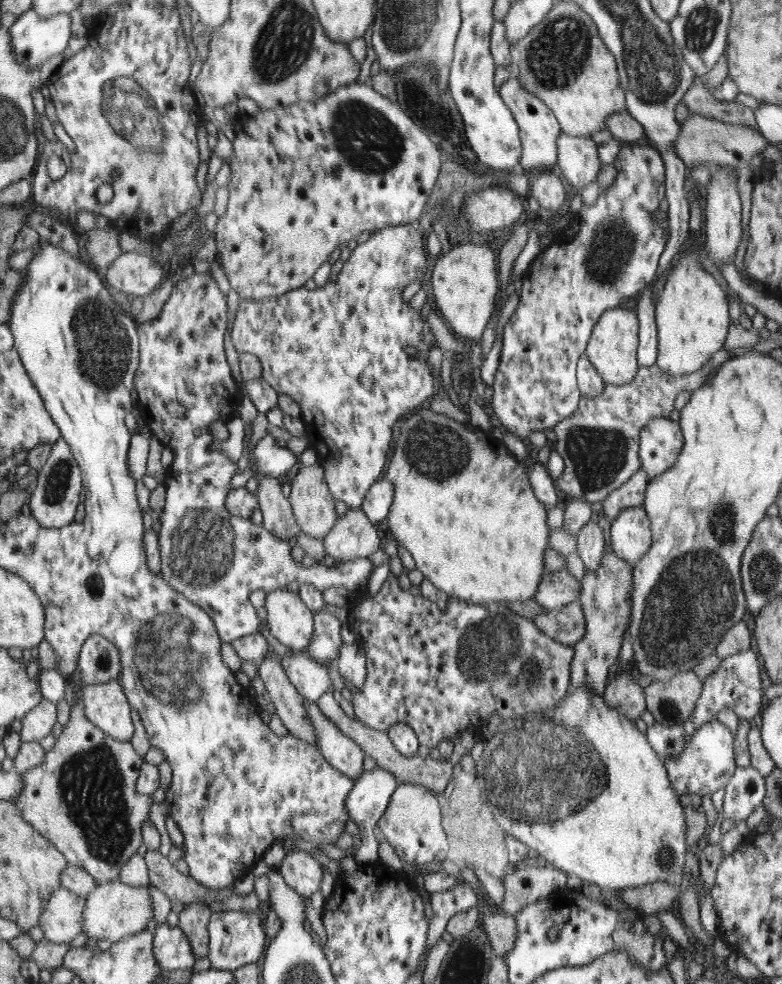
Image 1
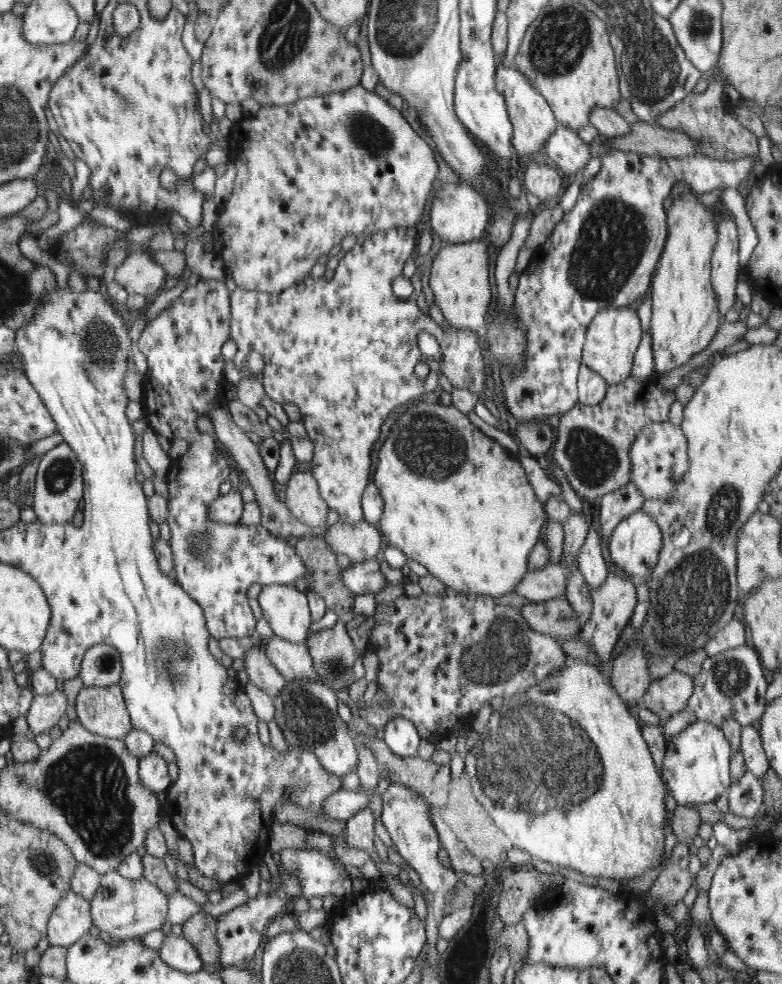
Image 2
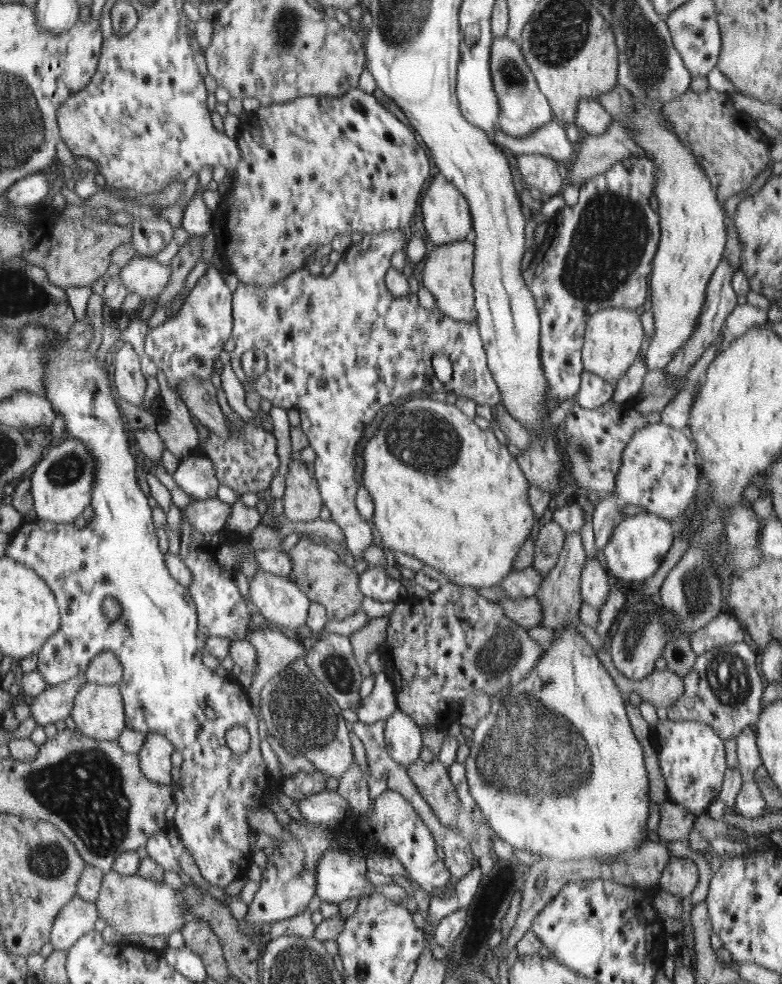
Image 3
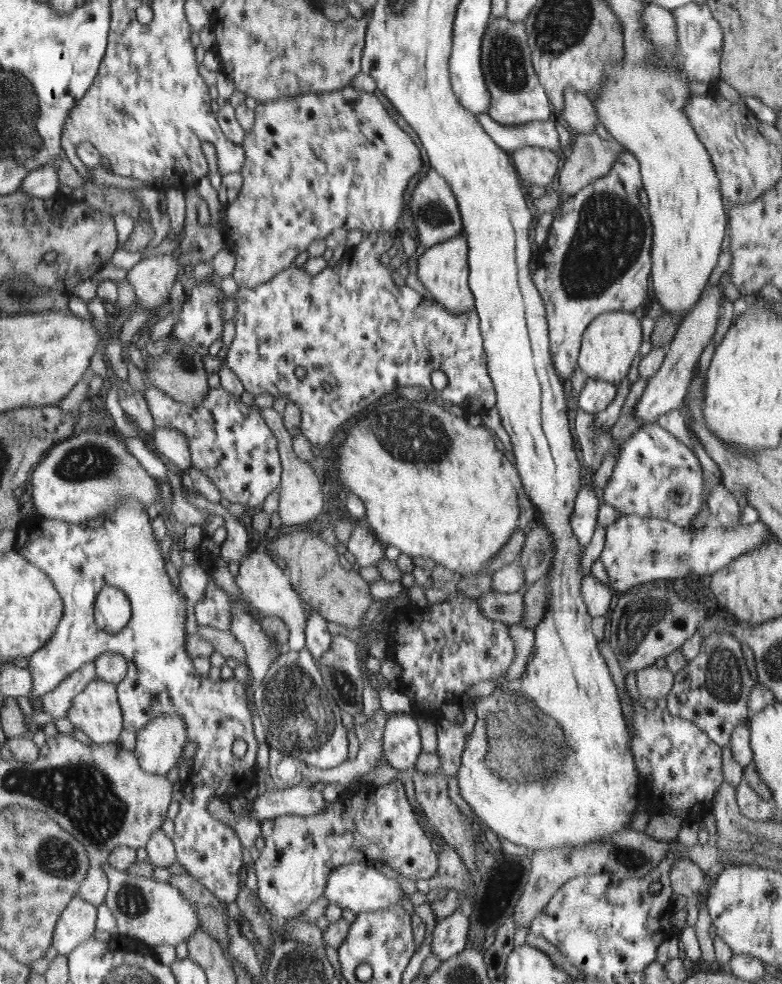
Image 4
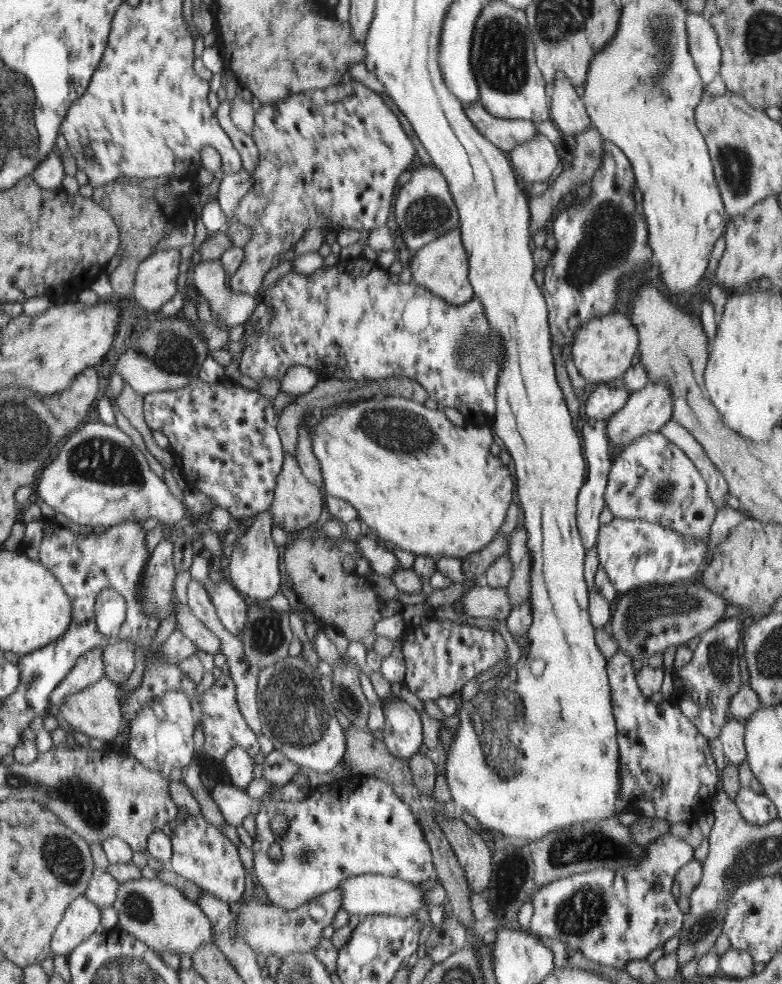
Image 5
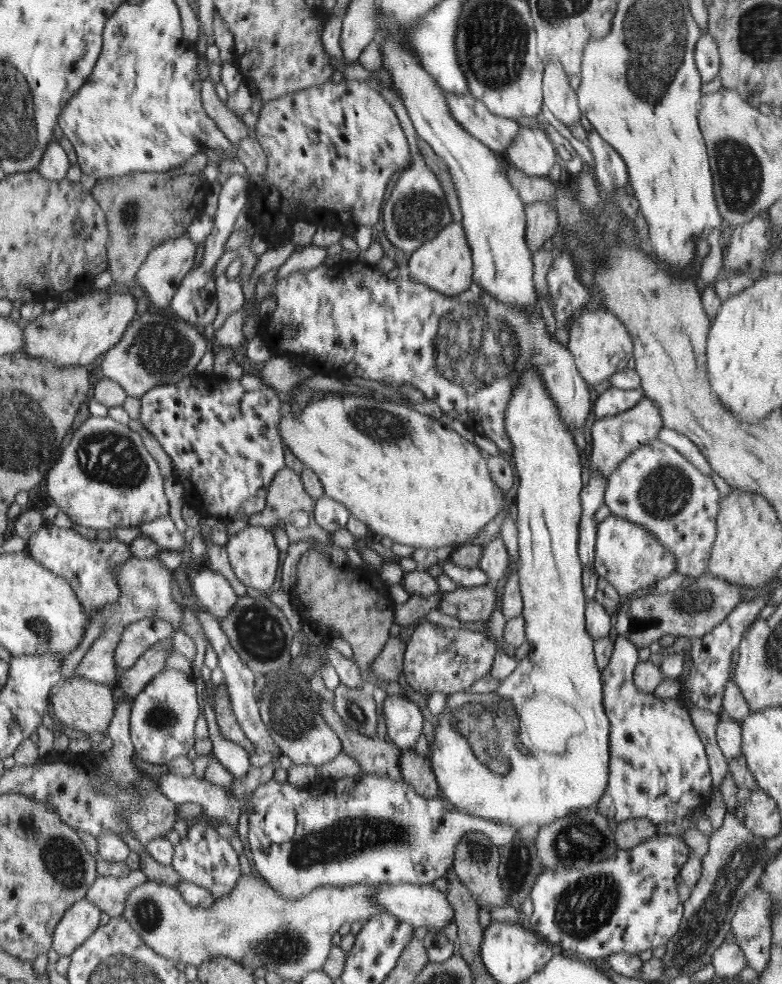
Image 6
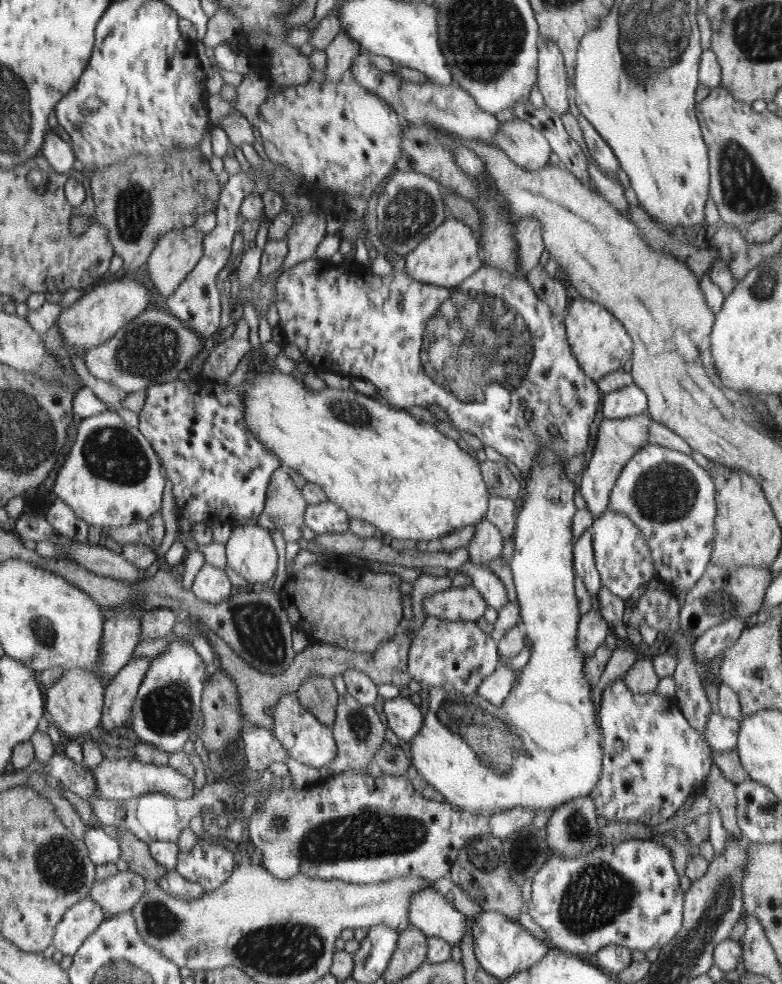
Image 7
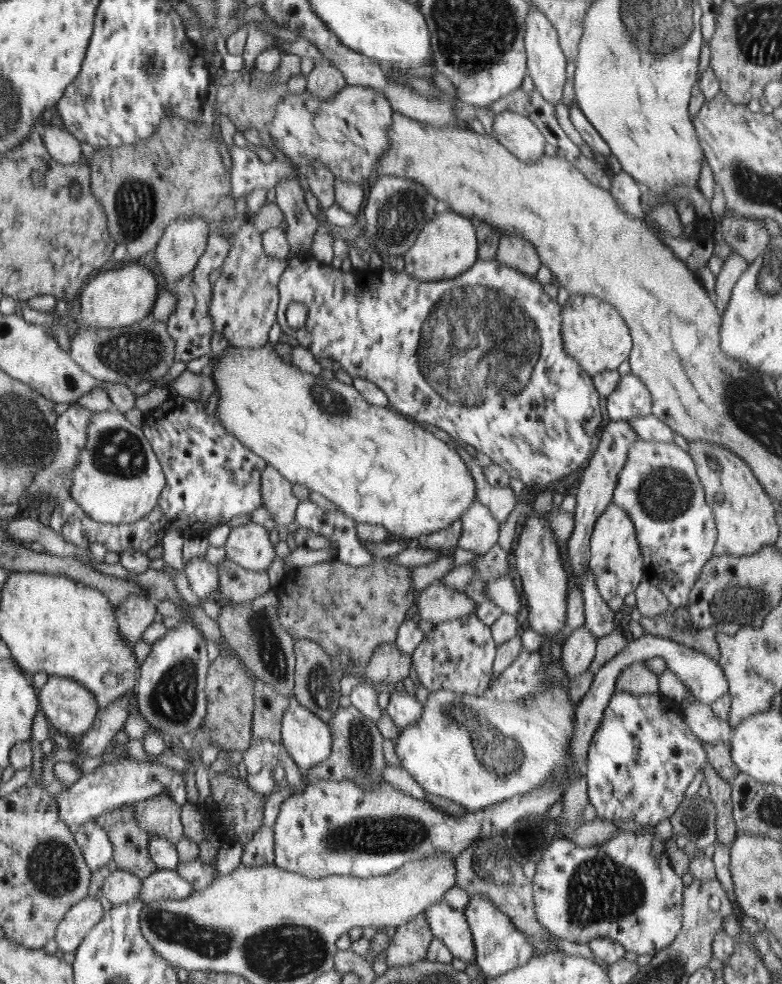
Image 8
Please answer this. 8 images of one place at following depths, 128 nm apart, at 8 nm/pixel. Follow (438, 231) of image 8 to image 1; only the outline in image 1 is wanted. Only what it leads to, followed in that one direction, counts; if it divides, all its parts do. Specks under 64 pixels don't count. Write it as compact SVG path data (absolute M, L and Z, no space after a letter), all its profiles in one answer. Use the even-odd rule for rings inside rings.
M463 243L458 247L452 246L448 253L440 254L432 270L431 282L436 309L443 314L448 328L459 339L481 338L498 296L496 254L488 243Z

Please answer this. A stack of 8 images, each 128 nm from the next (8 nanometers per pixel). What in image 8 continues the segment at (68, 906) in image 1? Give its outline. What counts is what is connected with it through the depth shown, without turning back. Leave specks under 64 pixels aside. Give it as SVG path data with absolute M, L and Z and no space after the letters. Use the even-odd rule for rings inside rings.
M87 897L71 906L56 930L54 940L58 948L64 953L77 951L88 931L100 922L102 914L104 912L98 898Z

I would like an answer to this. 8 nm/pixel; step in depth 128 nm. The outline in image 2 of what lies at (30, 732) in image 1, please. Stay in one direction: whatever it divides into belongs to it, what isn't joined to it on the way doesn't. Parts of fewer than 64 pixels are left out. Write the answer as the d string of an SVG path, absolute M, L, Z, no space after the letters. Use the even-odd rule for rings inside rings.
M60 687L52 693L35 695L35 700L25 716L29 730L36 735L48 733L58 724L62 716L66 716L66 710L68 710L68 698Z

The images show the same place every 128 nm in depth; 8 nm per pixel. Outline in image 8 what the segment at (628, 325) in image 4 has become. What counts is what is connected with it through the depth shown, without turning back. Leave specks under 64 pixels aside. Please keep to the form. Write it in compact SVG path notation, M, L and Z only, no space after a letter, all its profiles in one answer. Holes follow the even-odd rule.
M572 295L566 300L563 308L563 342L568 356L575 357L579 364L592 376L617 370L628 358L634 340L626 328L622 314L611 304L592 295Z

